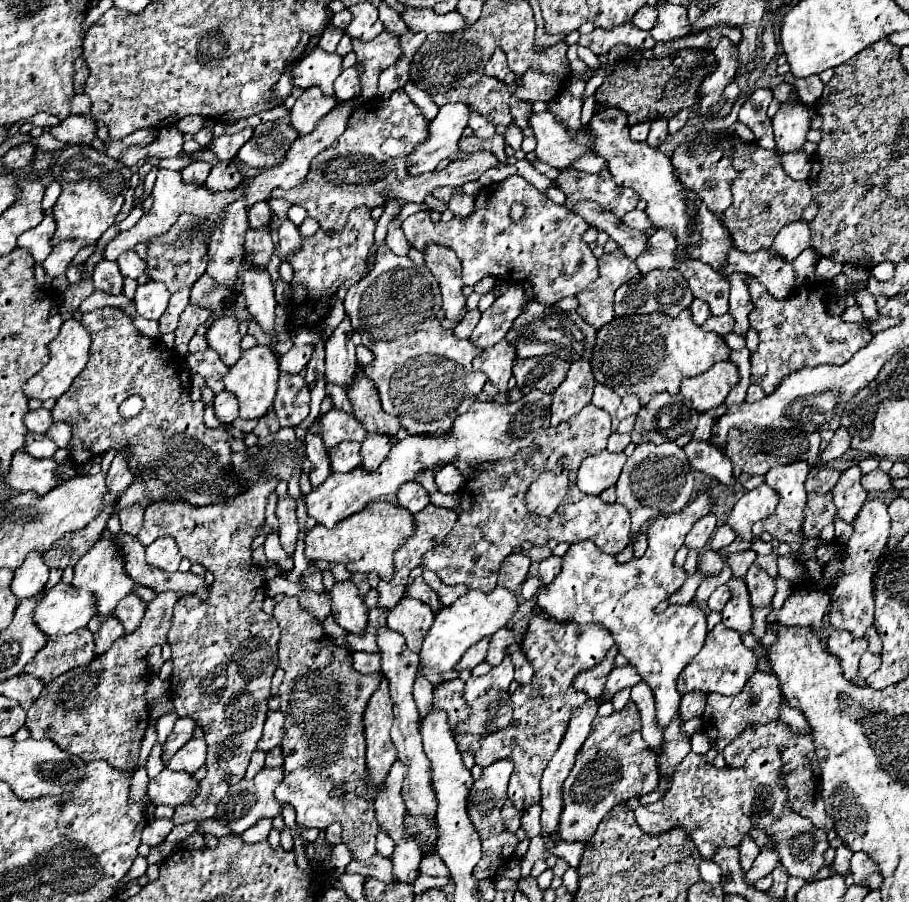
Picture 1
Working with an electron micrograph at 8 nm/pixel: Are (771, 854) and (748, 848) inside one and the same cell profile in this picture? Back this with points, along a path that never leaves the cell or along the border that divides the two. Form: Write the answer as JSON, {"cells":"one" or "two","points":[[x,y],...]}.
{"cells":"two","points":[[746,872],[749,871],[749,869],[751,869],[753,863],[755,862],[755,859],[757,859],[757,857],[759,856],[760,848]]}

